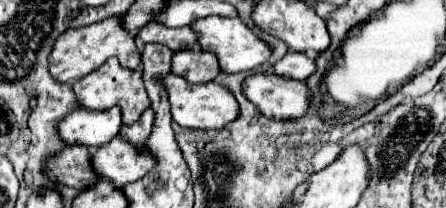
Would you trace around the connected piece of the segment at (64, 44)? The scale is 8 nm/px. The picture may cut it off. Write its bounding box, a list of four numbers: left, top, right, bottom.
[50,17,140,83]

